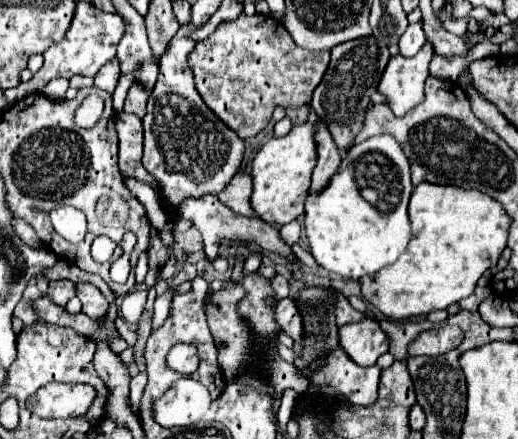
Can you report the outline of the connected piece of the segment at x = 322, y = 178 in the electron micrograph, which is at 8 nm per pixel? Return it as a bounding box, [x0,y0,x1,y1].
[311,120,341,192]

